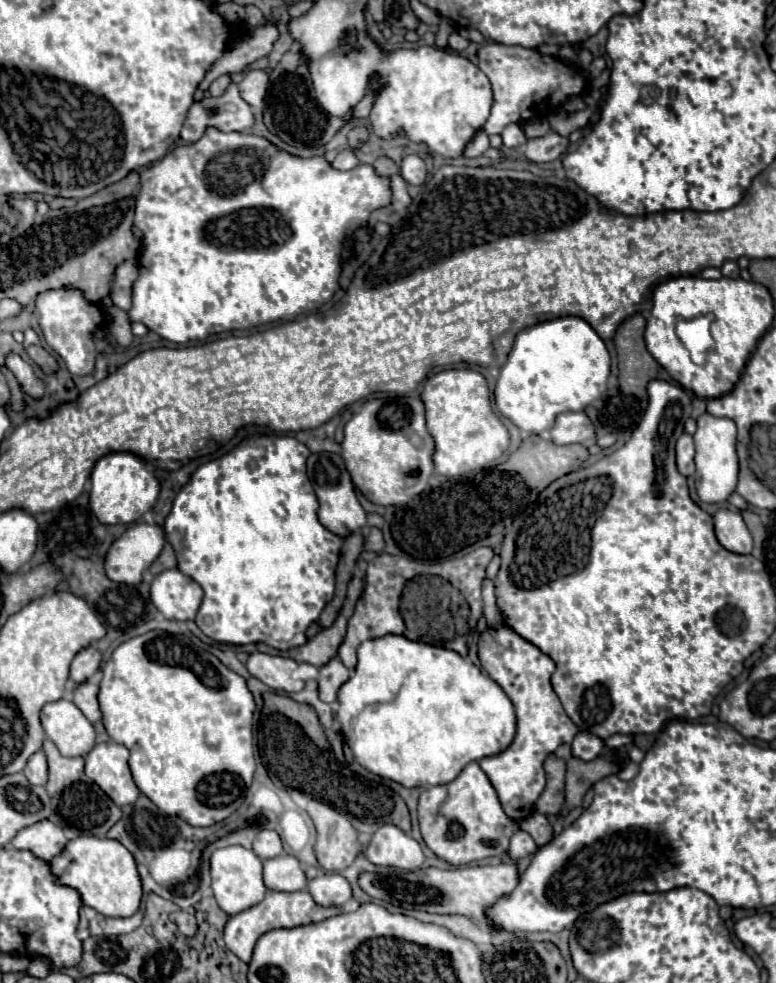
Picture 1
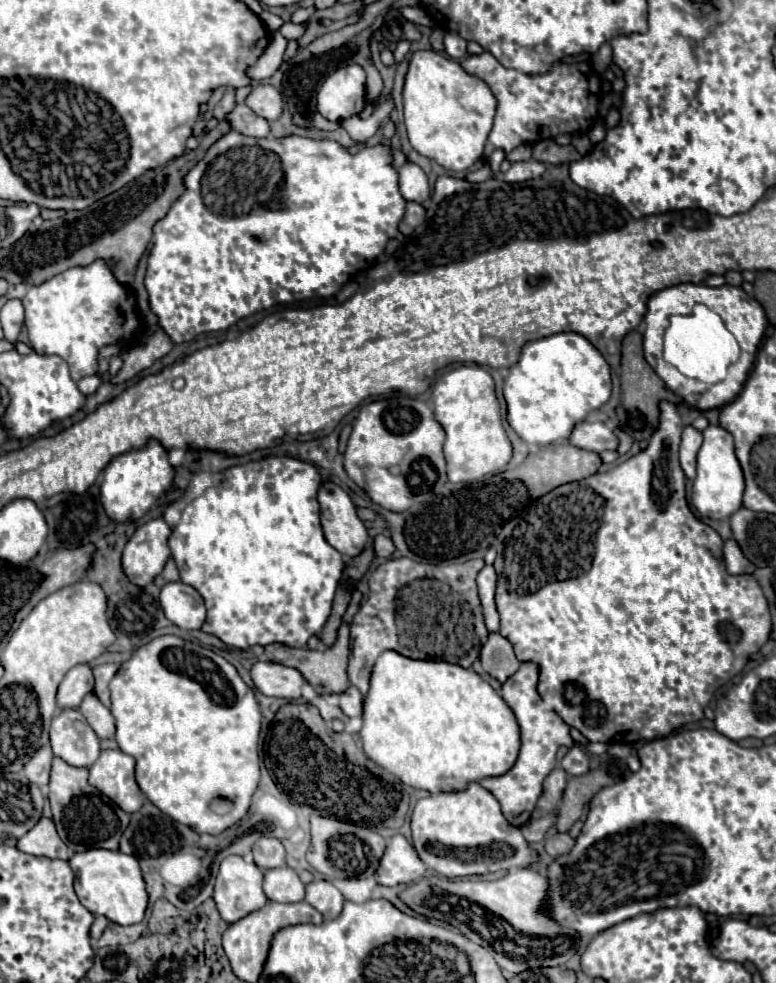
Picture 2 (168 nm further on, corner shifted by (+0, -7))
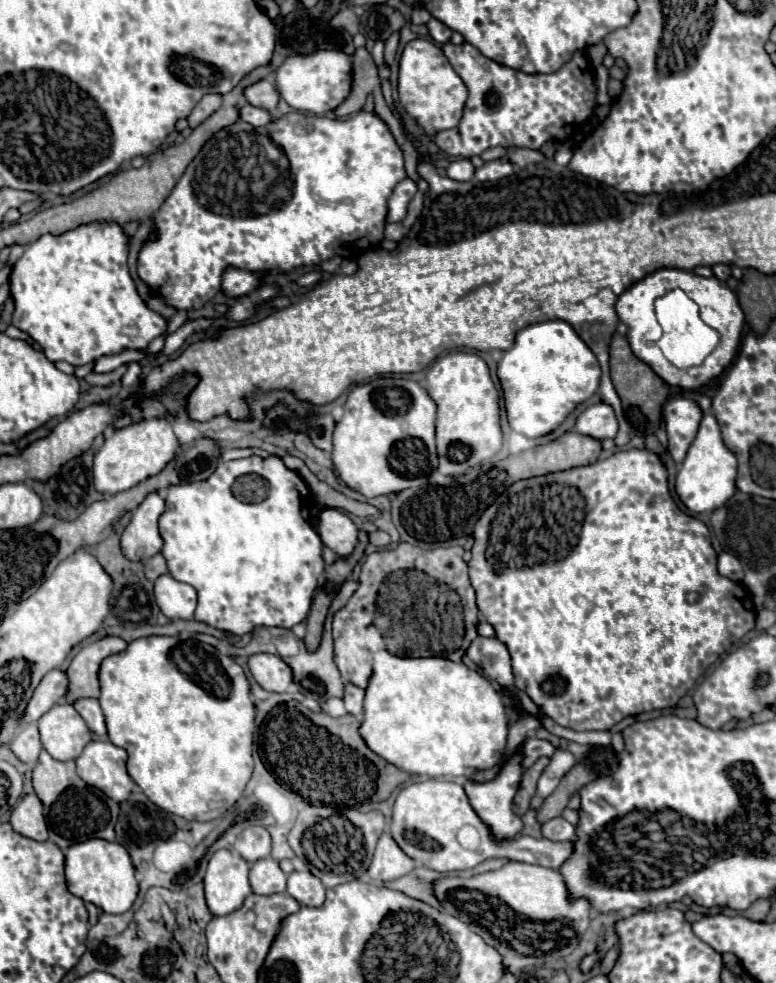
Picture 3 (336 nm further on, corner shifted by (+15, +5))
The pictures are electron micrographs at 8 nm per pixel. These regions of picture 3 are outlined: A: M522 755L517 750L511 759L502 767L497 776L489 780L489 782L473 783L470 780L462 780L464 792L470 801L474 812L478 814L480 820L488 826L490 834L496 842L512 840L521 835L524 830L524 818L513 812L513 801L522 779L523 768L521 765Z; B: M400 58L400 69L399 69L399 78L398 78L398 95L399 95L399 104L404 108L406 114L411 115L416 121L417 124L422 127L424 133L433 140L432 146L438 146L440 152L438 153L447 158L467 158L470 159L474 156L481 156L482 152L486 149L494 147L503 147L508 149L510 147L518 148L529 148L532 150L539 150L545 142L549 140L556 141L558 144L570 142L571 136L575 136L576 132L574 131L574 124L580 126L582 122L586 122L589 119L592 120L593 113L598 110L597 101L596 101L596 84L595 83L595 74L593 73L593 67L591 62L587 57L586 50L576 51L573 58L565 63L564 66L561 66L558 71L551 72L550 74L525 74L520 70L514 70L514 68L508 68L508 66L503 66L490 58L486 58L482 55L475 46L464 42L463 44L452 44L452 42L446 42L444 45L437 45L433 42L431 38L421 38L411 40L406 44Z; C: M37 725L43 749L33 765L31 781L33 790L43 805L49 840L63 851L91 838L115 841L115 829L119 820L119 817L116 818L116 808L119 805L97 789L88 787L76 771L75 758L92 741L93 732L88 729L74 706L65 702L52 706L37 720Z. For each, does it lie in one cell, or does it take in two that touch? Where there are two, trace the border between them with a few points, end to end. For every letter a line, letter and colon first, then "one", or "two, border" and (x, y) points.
A: one
B: two, border (441, 45), (443, 55), (467, 90), (467, 98), (456, 125), (442, 129), (433, 139)
C: two, border (42, 749), (45, 749), (55, 759), (72, 759), (74, 761)

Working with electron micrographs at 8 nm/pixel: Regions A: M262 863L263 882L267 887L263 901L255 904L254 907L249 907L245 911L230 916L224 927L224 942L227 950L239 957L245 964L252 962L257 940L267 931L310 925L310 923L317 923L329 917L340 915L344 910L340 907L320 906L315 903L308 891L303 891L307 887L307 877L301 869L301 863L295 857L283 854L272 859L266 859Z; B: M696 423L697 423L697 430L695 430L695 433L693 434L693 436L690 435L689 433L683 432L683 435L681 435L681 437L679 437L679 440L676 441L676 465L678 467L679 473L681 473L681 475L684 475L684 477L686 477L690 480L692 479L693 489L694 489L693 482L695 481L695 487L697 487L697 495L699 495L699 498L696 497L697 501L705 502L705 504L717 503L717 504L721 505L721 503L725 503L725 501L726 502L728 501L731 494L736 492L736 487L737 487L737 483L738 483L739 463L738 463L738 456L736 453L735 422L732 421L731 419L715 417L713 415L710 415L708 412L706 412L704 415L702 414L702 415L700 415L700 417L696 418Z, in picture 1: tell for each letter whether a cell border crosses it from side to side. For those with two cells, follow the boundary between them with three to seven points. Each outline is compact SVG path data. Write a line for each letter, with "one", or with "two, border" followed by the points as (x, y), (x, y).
A: two, border (267, 890), (285, 891), (302, 891)
B: two, border (693, 436), (695, 472), (692, 479)

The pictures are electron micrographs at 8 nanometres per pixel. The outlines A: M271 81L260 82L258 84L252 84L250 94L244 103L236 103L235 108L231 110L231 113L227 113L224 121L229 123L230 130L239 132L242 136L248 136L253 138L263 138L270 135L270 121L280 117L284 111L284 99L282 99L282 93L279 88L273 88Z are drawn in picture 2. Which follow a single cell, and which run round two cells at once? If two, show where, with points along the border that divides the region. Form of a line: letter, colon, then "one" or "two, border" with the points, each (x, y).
A: two, border (244, 103), (258, 115), (269, 121)

